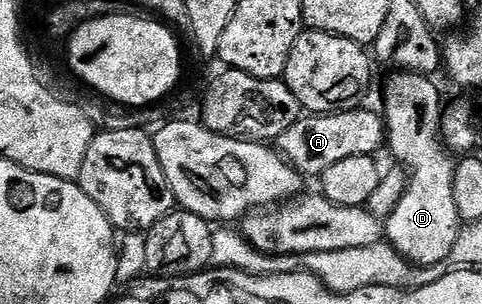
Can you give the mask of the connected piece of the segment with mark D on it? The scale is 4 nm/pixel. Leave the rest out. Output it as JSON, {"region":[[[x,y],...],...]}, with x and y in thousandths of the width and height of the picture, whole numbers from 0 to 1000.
{"region":[[[820,237],[809,247],[803,286],[795,296],[793,372],[799,378],[803,418],[801,477],[811,480],[811,507],[836,546],[853,556],[840,586],[836,641],[815,697],[799,724],[799,783],[813,816],[840,855],[859,875],[919,875],[934,852],[940,803],[948,803],[948,776],[956,753],[948,671],[940,661],[940,566],[944,533],[938,510],[923,490],[923,470],[911,438],[921,326],[911,326],[911,296],[900,283],[896,260],[884,243],[846,243]]]}

